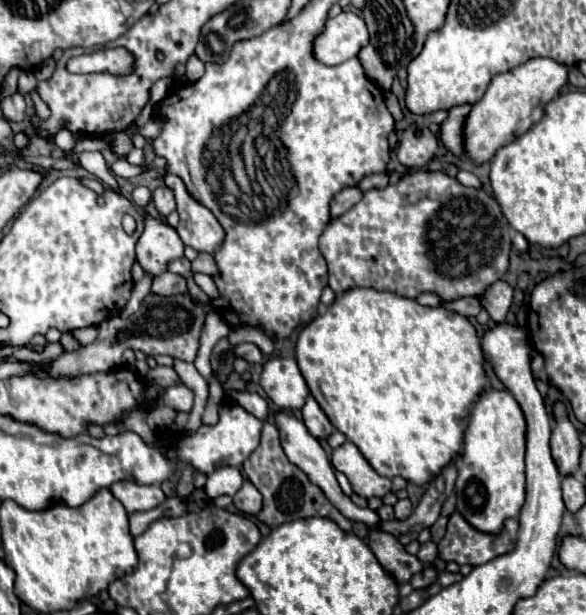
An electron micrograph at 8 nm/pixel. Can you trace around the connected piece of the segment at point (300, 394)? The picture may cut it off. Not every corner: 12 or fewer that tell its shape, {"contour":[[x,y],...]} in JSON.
{"contour":[[270,357],[260,387],[302,409],[308,385],[294,357]]}

